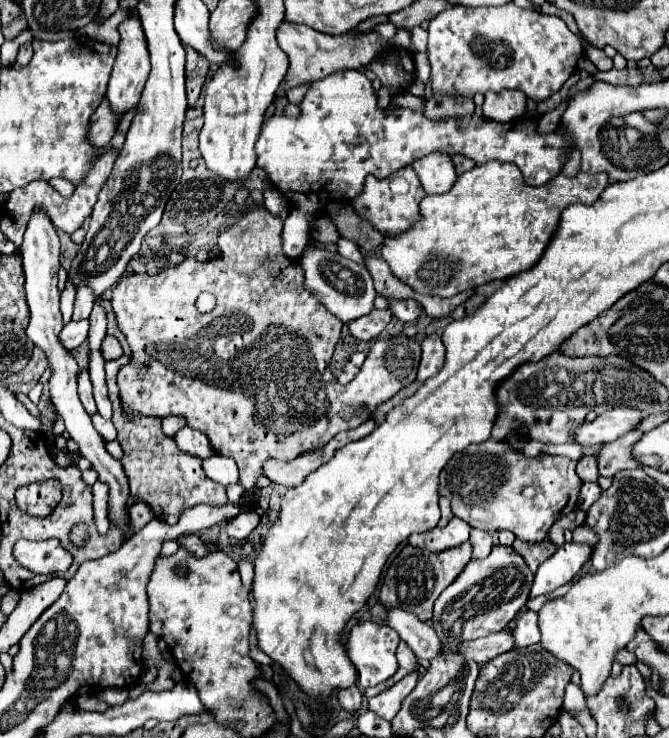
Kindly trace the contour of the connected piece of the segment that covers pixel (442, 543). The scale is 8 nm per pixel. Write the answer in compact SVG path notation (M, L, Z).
M452 518L446 528L434 528L428 534L412 534L408 538L408 544L430 552L442 552L466 542L470 538L470 530L472 528L464 520Z

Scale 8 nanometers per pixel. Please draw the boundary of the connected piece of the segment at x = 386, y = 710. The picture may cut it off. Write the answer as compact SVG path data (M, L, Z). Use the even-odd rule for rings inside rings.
M416 668L412 674L404 676L400 682L396 682L396 684L394 684L392 688L388 688L386 692L370 698L370 700L368 700L370 710L376 712L378 716L382 716L384 720L392 720L394 714L400 710L400 702L414 690L416 682L418 682L418 668Z

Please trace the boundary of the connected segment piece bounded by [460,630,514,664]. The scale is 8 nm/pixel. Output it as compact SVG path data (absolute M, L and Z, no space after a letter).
M502 630L502 632L490 634L490 636L478 638L474 642L464 642L462 648L460 648L460 654L464 654L466 658L476 660L478 664L486 664L488 660L492 660L498 654L504 654L512 648L514 648L514 642L512 642L510 630L508 632Z

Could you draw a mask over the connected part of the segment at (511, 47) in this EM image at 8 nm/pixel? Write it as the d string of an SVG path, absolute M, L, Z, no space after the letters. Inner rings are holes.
M514 2L504 6L452 6L430 20L428 26L428 58L432 64L432 90L460 96L474 96L476 92L520 90L528 98L540 102L550 98L572 76L582 58L582 44L576 34L568 30L564 20L544 16L534 10L518 8Z

